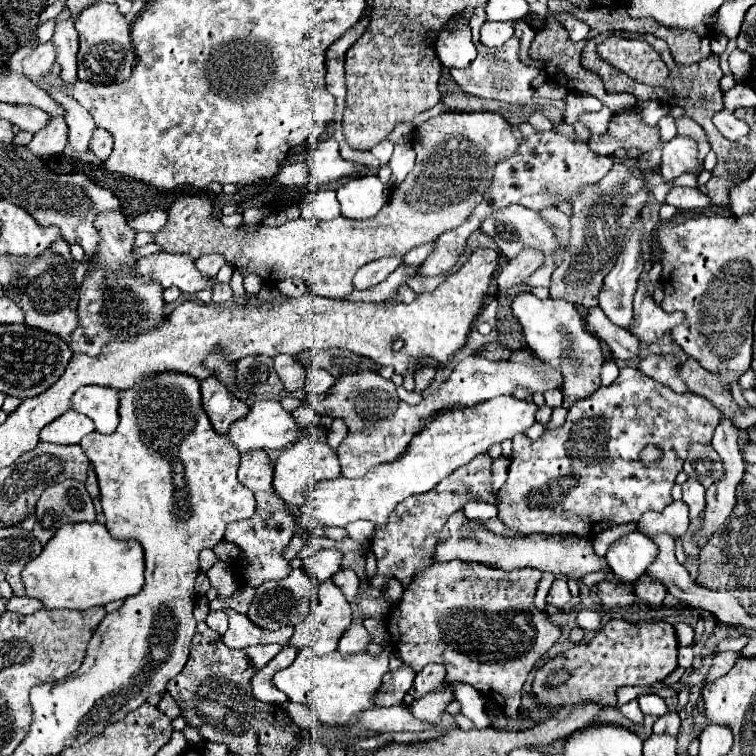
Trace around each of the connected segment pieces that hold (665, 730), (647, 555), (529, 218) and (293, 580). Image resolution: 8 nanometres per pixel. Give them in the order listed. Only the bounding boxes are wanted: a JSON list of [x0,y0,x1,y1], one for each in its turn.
[[654,712,680,736],[606,532,658,584],[482,206,560,284],[246,568,316,630]]

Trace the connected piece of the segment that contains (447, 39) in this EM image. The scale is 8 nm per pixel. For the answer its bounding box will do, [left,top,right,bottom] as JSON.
[436,12,476,68]

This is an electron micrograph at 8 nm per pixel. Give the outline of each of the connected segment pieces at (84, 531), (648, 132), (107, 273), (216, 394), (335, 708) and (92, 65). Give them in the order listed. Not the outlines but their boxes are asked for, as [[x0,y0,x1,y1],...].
[[22,524,144,610],[588,108,662,156],[72,212,166,356],[202,376,250,434],[274,644,392,724],[76,2,134,84]]

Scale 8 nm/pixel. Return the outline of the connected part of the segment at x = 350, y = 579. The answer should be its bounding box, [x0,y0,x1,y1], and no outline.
[332,568,360,602]

